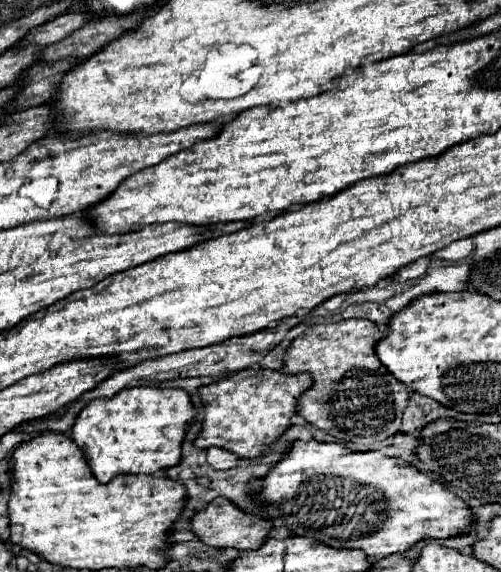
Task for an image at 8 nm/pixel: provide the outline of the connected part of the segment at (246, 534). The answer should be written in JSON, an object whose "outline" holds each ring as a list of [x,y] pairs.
{"outline":[[[217,497],[215,501],[211,501],[209,507],[205,511],[199,511],[193,517],[193,523],[191,523],[191,531],[203,543],[207,543],[211,547],[219,547],[219,549],[235,547],[235,549],[241,549],[241,551],[259,549],[259,545],[267,539],[269,529],[271,529],[271,519],[245,513],[237,505],[233,505],[227,497]]]}

